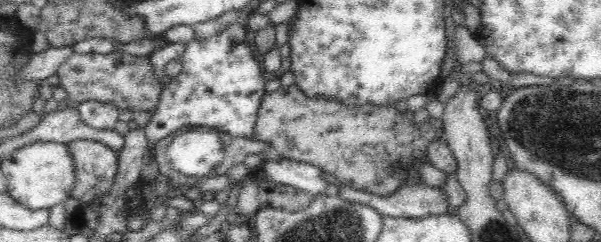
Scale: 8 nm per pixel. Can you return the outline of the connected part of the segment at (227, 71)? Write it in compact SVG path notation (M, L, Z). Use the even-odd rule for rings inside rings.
M236 22L218 35L194 39L185 45L181 56L182 71L161 91L154 115L146 125L145 132L151 144L154 145L184 125L201 129L207 127L234 137L254 137L258 105L266 93L262 78L265 72L246 43L247 32L245 27Z

